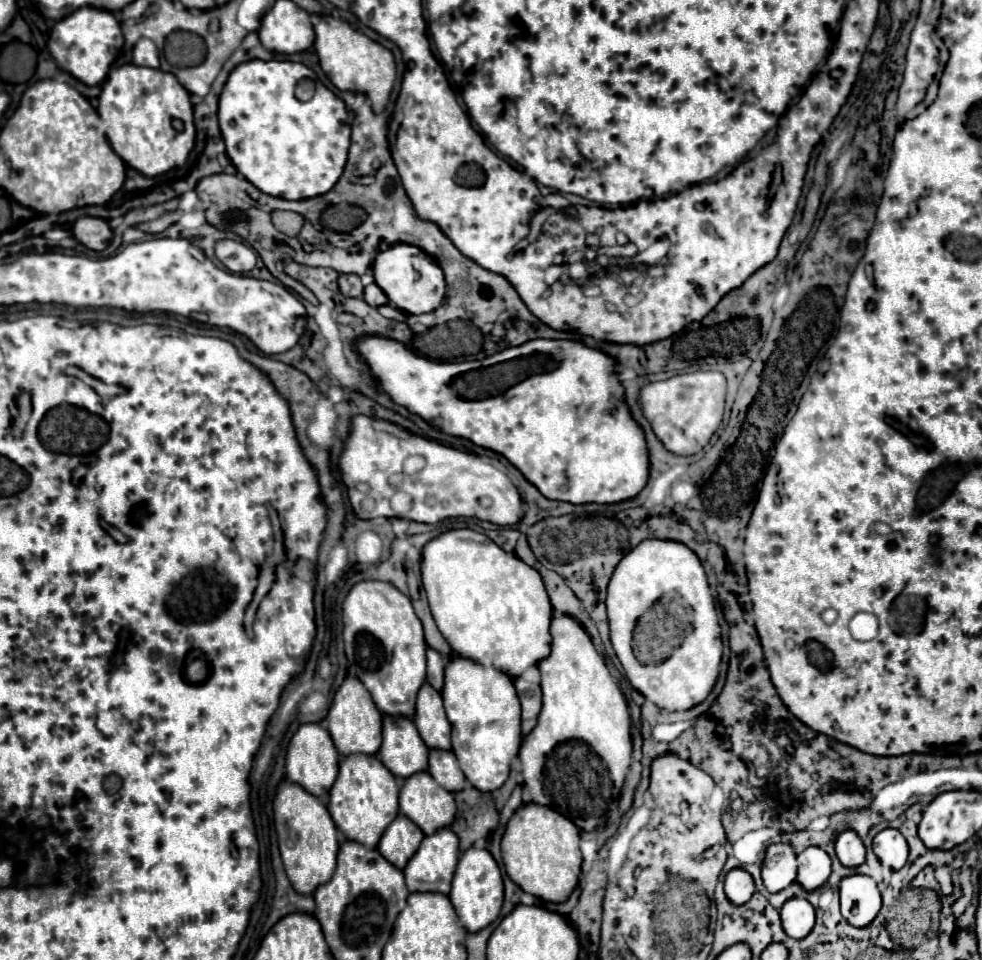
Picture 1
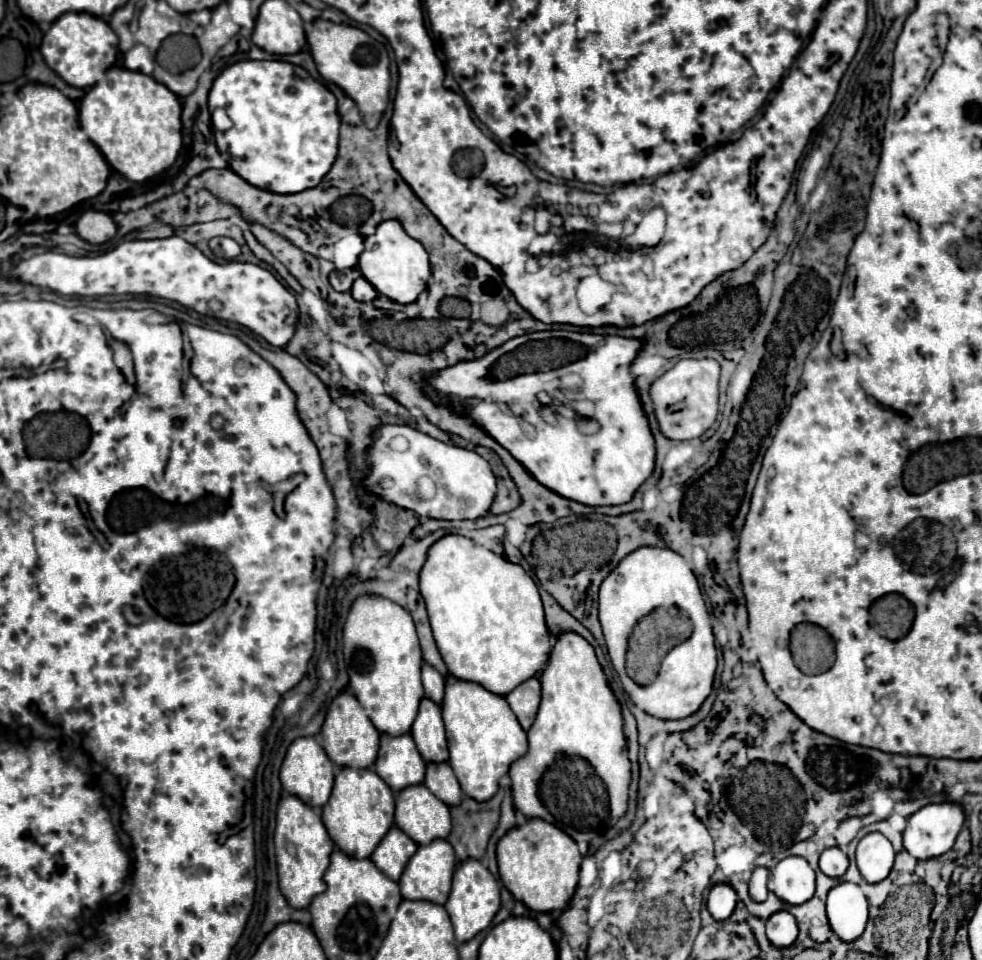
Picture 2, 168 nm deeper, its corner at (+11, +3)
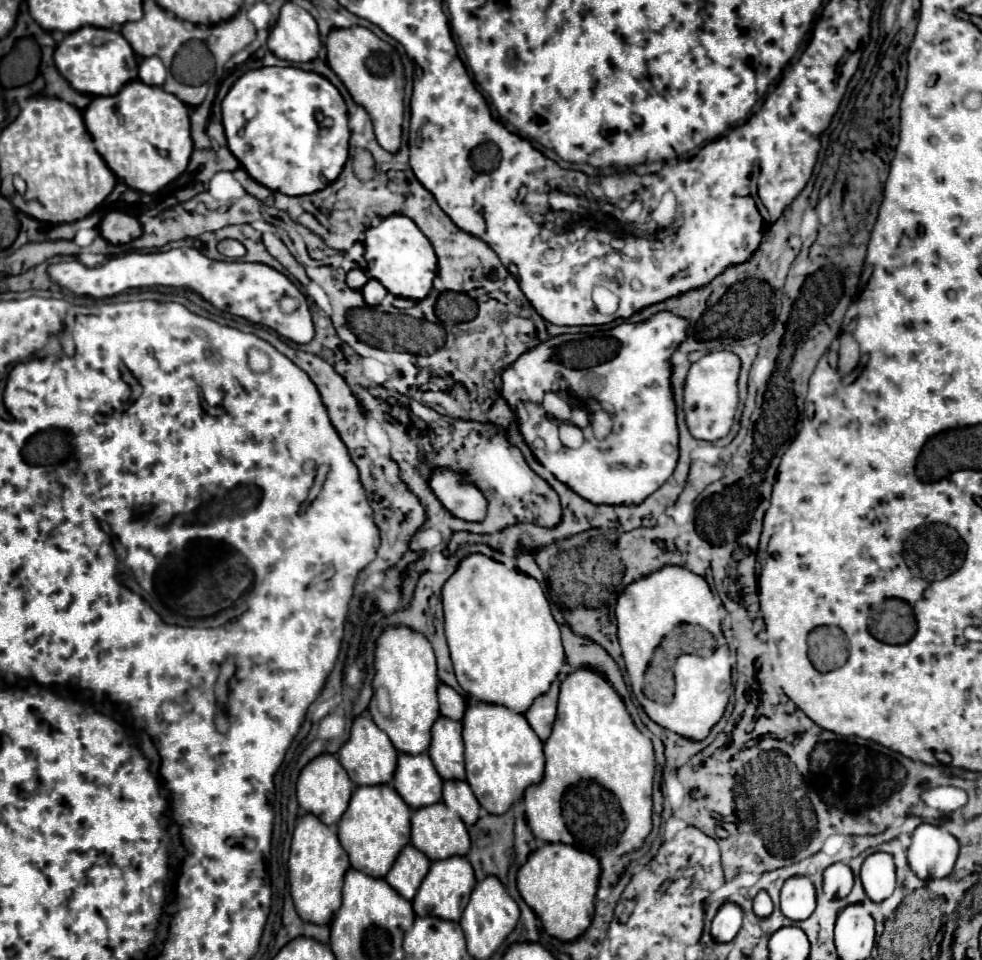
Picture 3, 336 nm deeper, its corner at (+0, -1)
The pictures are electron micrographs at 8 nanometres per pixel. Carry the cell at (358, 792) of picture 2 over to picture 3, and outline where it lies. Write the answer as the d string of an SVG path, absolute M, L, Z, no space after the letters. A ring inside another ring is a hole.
M391 784L357 786L345 814L337 824L339 842L349 854L351 866L369 876L383 878L403 846L409 844L409 818L411 808Z

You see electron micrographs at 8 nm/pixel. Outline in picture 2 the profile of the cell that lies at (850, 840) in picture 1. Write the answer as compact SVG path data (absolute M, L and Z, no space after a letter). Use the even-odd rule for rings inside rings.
M830 848L824 850L820 856L820 870L830 876L830 878L840 878L848 868L848 858L842 850L838 848Z

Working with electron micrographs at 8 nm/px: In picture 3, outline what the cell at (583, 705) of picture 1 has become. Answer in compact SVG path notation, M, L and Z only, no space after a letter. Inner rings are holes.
M575 670L561 682L557 718L555 718L551 736L543 744L543 752L545 752L545 774L543 774L539 784L533 784L533 786L529 786L525 790L525 798L523 798L527 824L529 824L531 832L535 834L535 838L539 838L541 842L565 842L565 844L571 844L577 850L589 852L589 854L593 854L597 858L607 856L607 854L621 856L621 854L627 854L627 852L631 852L631 850L635 850L635 848L639 848L643 844L645 836L651 832L651 806L653 806L651 804L651 788L653 788L653 766L655 766L653 746L651 746L651 740L647 736L643 736L635 728L623 700L613 690L613 686L609 686L609 680L603 674L593 674L593 670Z

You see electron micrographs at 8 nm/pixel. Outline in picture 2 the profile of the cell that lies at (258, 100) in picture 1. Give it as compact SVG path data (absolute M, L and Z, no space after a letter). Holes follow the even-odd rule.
M282 60L236 62L214 80L208 106L228 112L232 128L216 132L218 150L230 168L256 188L276 194L314 188L336 160L340 129L336 96L302 66Z

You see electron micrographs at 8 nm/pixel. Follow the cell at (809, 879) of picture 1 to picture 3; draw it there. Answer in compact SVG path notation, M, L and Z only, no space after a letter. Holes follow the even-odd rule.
M793 876L783 884L781 912L795 922L805 920L815 910L817 904L815 898L817 898L817 890L813 882L809 882L809 878L805 876Z

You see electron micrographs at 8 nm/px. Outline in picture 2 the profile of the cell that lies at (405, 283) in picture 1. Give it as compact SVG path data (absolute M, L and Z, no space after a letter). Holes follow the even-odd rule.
M398 220L380 222L376 232L364 238L364 252L358 258L358 270L378 290L378 294L400 304L414 302L430 278L430 264L424 246L408 236Z

